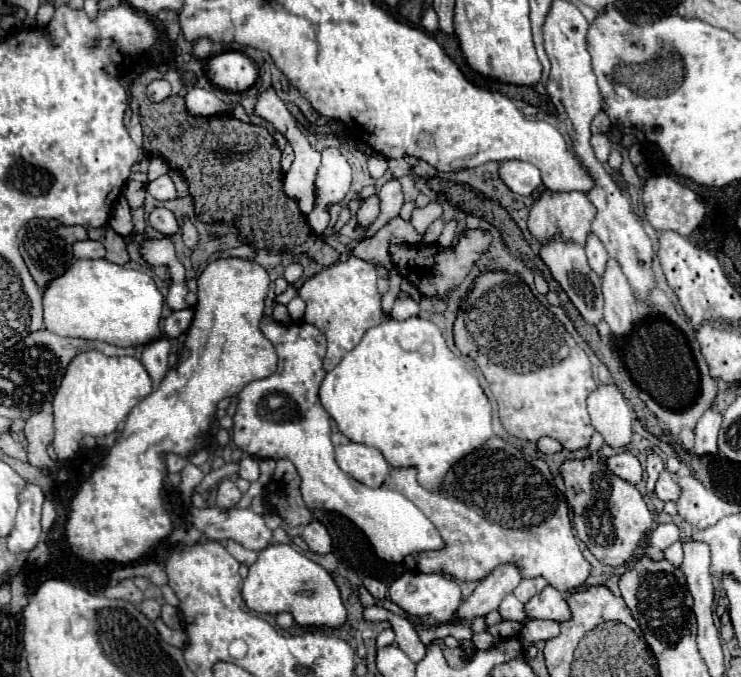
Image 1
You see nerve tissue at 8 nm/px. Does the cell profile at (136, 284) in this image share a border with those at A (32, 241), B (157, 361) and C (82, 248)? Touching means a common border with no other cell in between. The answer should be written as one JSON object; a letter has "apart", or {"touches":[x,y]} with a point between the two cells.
{"A":{"touches":[58,275]},"B":{"touches":[150,341]},"C":{"touches":[89,258]}}

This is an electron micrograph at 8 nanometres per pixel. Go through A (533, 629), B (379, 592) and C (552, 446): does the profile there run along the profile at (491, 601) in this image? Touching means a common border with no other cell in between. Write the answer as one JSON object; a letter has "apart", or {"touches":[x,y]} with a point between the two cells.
{"A":"apart","B":"apart","C":"apart"}

